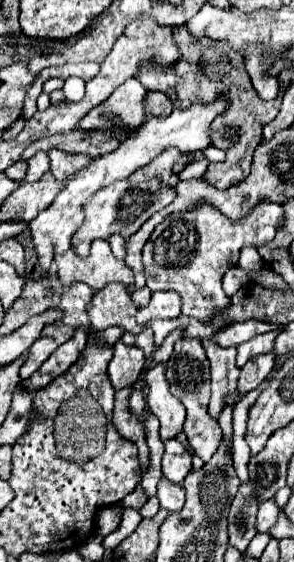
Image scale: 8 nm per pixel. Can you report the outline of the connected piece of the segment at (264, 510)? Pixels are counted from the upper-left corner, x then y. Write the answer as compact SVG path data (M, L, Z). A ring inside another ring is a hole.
M265 500L259 504L257 512L257 532L269 532L269 528L277 522L277 504L275 500Z

